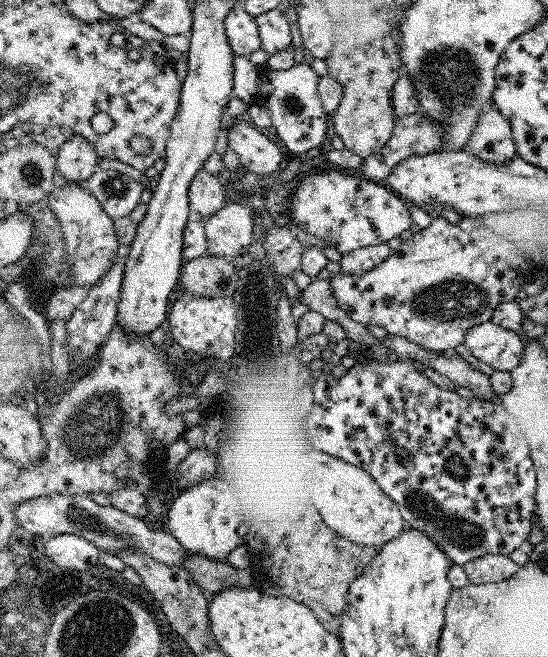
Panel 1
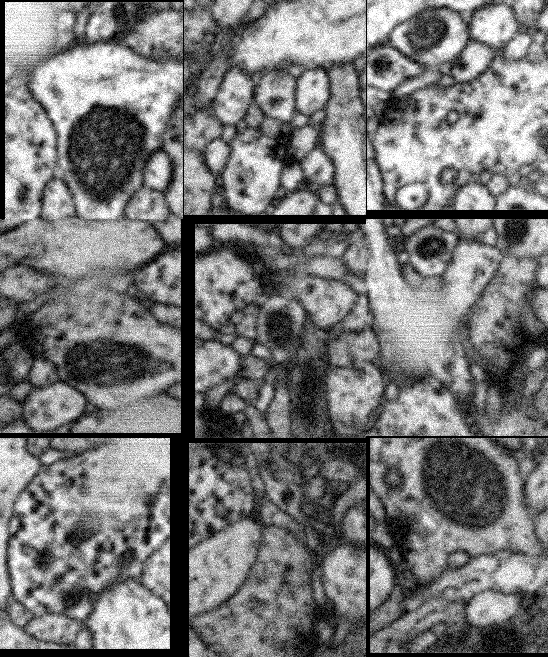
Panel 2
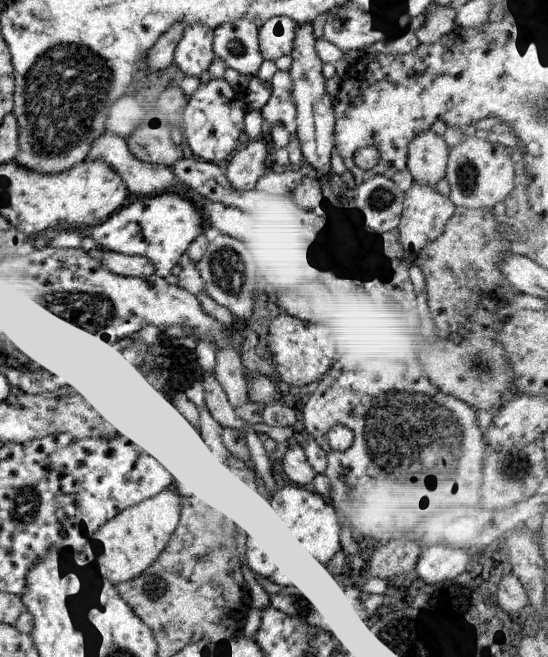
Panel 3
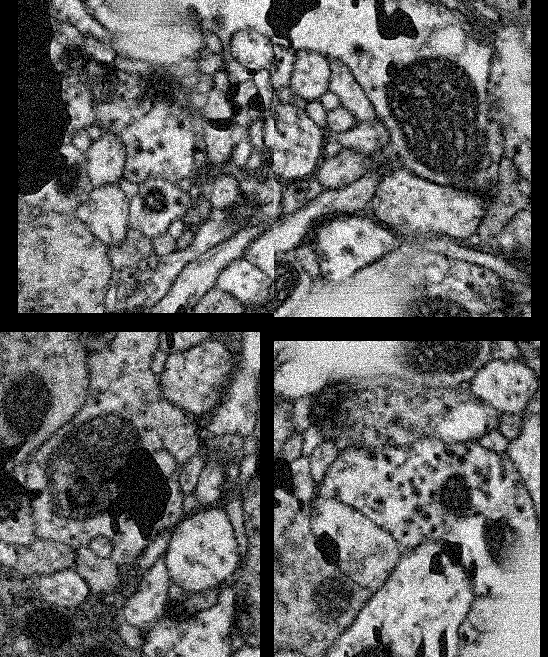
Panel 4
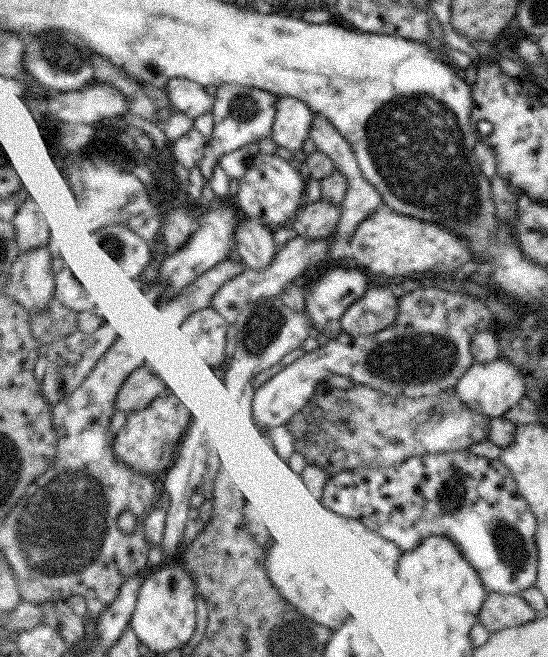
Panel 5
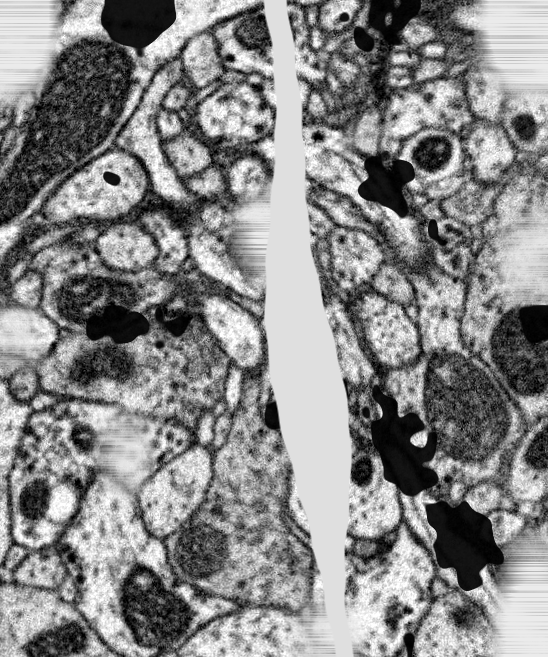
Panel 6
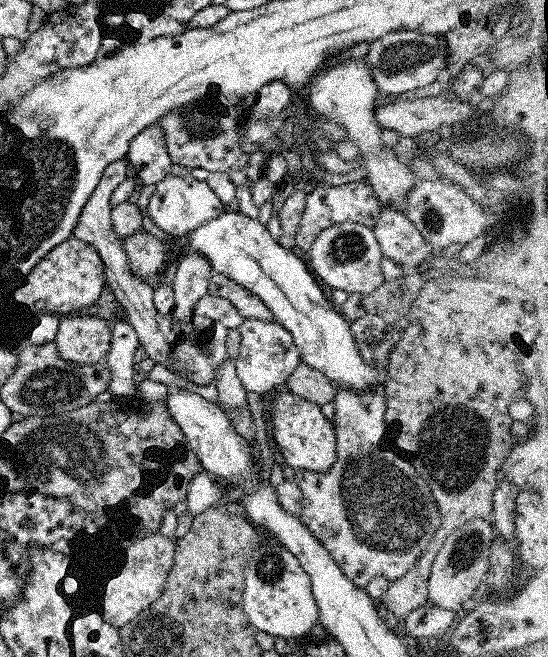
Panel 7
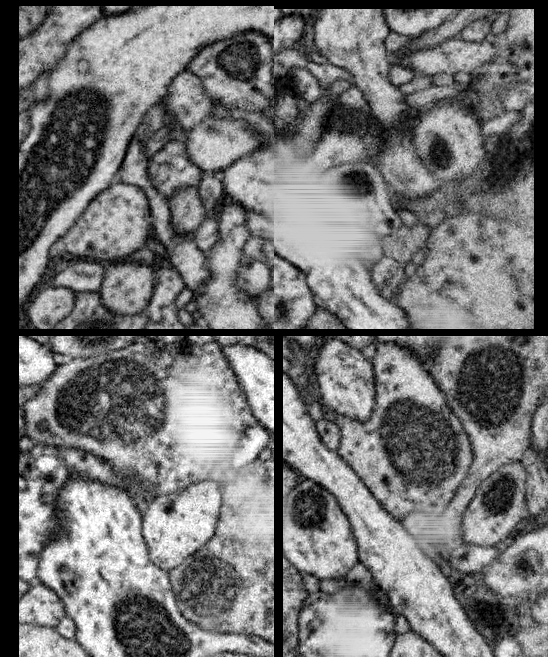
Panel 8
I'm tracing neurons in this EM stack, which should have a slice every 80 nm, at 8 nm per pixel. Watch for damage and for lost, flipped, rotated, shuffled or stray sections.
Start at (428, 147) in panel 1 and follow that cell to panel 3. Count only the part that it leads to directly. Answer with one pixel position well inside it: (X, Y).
(145, 180)

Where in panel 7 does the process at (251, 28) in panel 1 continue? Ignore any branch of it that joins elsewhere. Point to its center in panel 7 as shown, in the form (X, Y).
(274, 98)

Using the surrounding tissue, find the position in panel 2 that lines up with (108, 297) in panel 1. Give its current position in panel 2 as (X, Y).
(445, 357)

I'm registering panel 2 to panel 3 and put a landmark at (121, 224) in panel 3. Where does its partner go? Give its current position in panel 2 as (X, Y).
(159, 274)

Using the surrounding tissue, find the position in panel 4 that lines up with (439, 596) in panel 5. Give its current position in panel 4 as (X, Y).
(434, 594)

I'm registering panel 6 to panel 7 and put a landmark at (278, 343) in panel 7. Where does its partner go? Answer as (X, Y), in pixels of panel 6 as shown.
(365, 246)

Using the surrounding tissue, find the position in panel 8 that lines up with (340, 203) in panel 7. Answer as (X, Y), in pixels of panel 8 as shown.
(350, 144)

